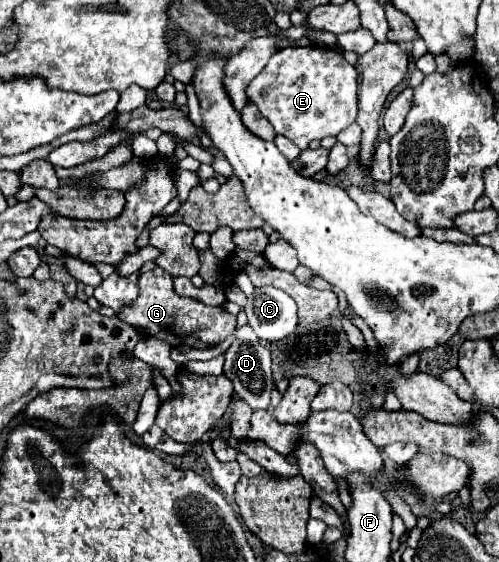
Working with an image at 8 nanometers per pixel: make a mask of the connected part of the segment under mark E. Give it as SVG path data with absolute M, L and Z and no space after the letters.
M285 47L249 83L247 97L277 133L307 149L313 139L337 137L357 117L357 71L345 57L327 47Z

